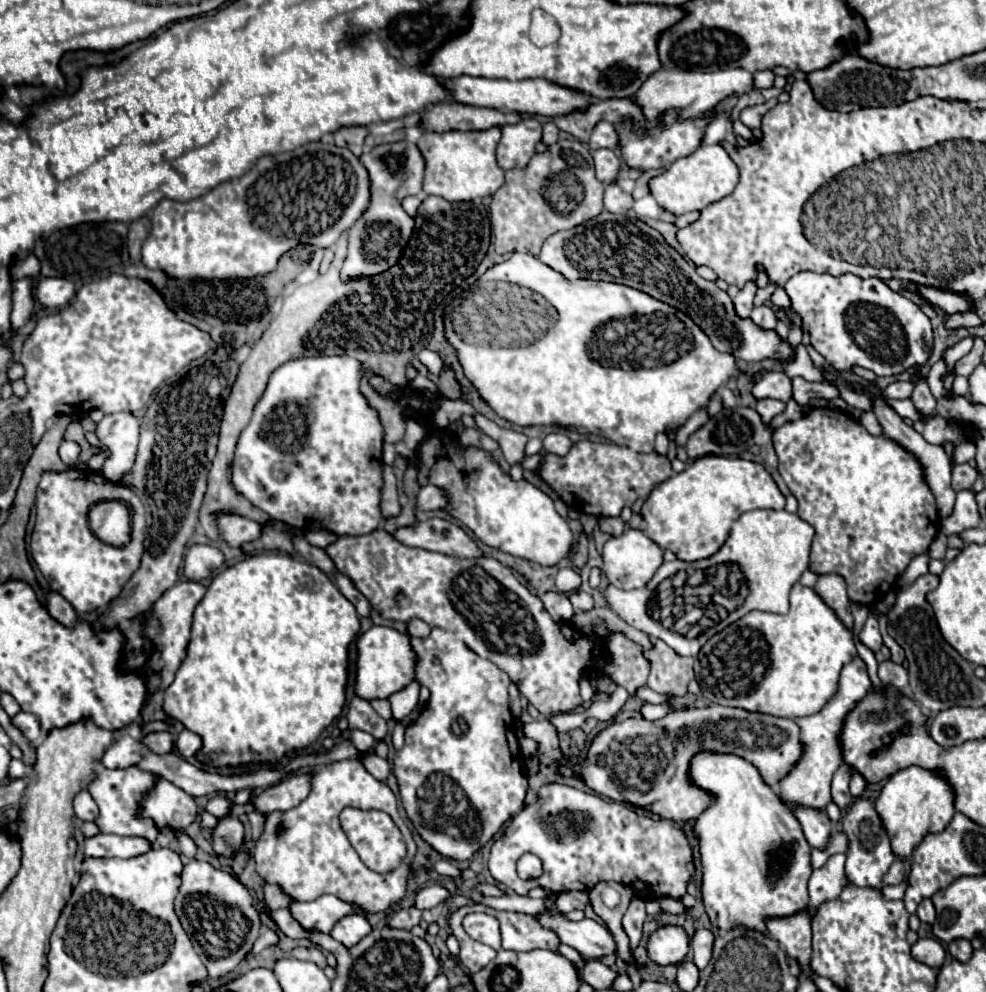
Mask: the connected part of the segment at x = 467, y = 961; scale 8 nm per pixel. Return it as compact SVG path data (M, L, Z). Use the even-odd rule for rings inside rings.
M474 903L474 905L466 905L466 907L460 907L456 913L452 913L450 915L450 919L448 919L448 923L450 923L450 929L452 929L452 935L458 939L458 943L460 943L460 955L458 955L458 959L460 959L460 963L466 967L466 969L470 969L470 973L478 973L482 967L486 967L492 959L494 959L494 955L496 955L496 951L492 949L492 947L488 947L488 945L484 945L484 943L480 943L480 941L474 941L466 931L464 931L464 927L462 927L462 919L468 915L468 913L476 913L476 911L482 911L482 913L492 913L488 907L484 907L484 905L480 905L480 903Z

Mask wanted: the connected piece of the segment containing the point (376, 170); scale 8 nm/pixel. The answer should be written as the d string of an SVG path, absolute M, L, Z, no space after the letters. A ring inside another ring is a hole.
M408 141L376 145L372 151L362 153L360 161L370 175L370 203L362 217L348 229L348 255L340 271L344 283L380 275L400 261L404 247L412 237L414 219L402 209L398 191L406 185L406 195L418 193L424 177L424 159L418 147Z

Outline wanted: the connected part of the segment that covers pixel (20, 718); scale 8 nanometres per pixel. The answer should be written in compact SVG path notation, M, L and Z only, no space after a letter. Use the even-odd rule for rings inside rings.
M20 711L18 715L12 717L12 723L14 723L14 727L18 727L18 729L20 729L32 743L38 743L38 739L42 737L40 721L38 721L38 717L32 715L32 713L24 713L24 711Z

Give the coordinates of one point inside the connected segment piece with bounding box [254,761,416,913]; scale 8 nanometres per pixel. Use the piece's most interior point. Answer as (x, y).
(311, 857)

